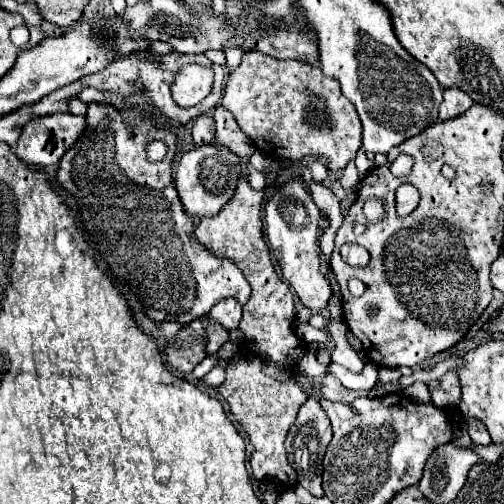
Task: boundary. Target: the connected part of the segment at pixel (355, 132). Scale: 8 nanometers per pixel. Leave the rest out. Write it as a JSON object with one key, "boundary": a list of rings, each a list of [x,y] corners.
{"boundary":[[[246,52],[238,68],[228,72],[224,96],[220,104],[230,110],[240,130],[254,142],[254,146],[274,160],[300,160],[308,154],[322,154],[330,160],[330,170],[338,172],[356,156],[362,146],[362,126],[354,104],[342,94],[336,78],[322,74],[318,66],[302,60],[276,60],[260,52]]]}

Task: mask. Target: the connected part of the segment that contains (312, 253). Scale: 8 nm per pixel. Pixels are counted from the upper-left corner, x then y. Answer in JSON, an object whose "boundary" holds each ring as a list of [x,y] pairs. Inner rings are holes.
{"boundary":[[[294,176],[286,180],[264,204],[264,218],[266,218],[266,232],[268,240],[272,244],[274,258],[282,270],[284,280],[292,286],[292,290],[298,294],[300,302],[310,308],[310,312],[322,312],[328,304],[328,298],[332,294],[328,282],[322,278],[318,270],[318,256],[316,256],[316,234],[318,234],[318,218],[320,210],[306,192],[302,178]]]}

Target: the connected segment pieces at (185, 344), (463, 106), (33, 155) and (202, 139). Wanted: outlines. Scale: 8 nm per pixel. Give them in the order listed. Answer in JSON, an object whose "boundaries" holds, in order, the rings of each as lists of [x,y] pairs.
{"boundaries":[[[[202,320],[190,322],[188,326],[160,324],[158,338],[166,342],[166,362],[182,374],[192,372],[192,368],[206,358],[206,330]]],[[[446,88],[444,102],[440,104],[440,120],[450,120],[464,114],[472,106],[472,98],[460,88]]],[[[68,112],[32,118],[22,128],[14,152],[26,164],[52,166],[80,136],[80,130],[84,130],[84,118]]],[[[202,114],[200,118],[196,118],[194,126],[192,126],[192,138],[194,138],[194,146],[206,146],[206,144],[214,144],[214,118],[208,114]]]]}

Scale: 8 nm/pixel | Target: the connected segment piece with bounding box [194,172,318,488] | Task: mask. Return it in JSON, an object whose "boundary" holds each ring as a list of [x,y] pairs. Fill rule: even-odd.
{"boundary":[[[242,172],[232,200],[228,200],[214,218],[202,220],[196,226],[194,236],[206,250],[216,254],[218,258],[232,260],[244,272],[244,278],[252,286],[252,294],[248,298],[248,304],[244,304],[242,308],[242,320],[238,326],[244,334],[242,350],[226,366],[226,380],[216,390],[228,402],[230,412],[240,422],[250,438],[250,444],[254,446],[250,458],[254,478],[274,480],[280,486],[292,488],[296,484],[296,470],[286,460],[284,438],[288,434],[288,428],[294,424],[300,406],[318,392],[318,384],[298,372],[298,362],[306,354],[306,344],[294,330],[294,296],[288,284],[284,284],[276,274],[268,246],[262,238],[262,198],[264,192],[256,192]],[[270,362],[280,372],[288,372],[290,378],[286,382],[280,382],[266,376],[262,370]]]}

